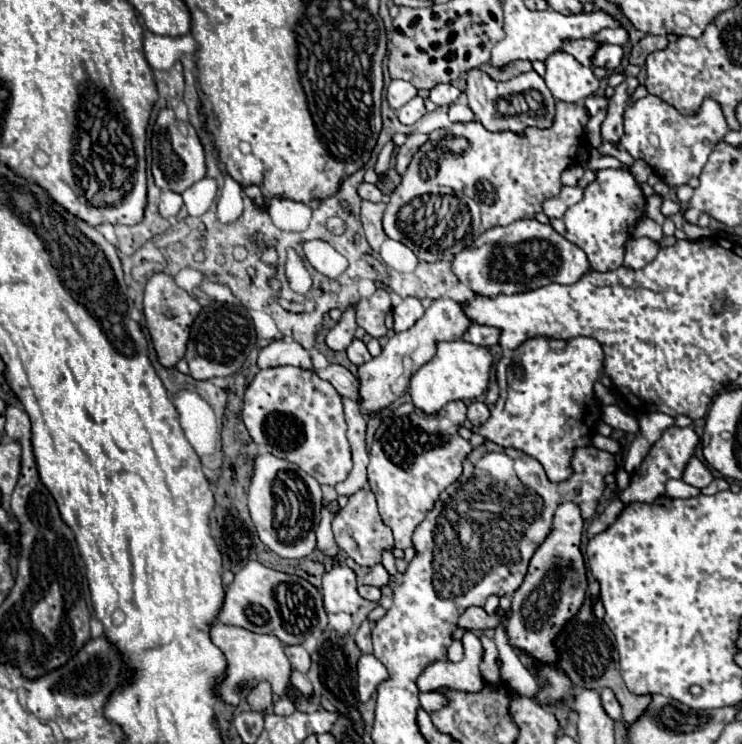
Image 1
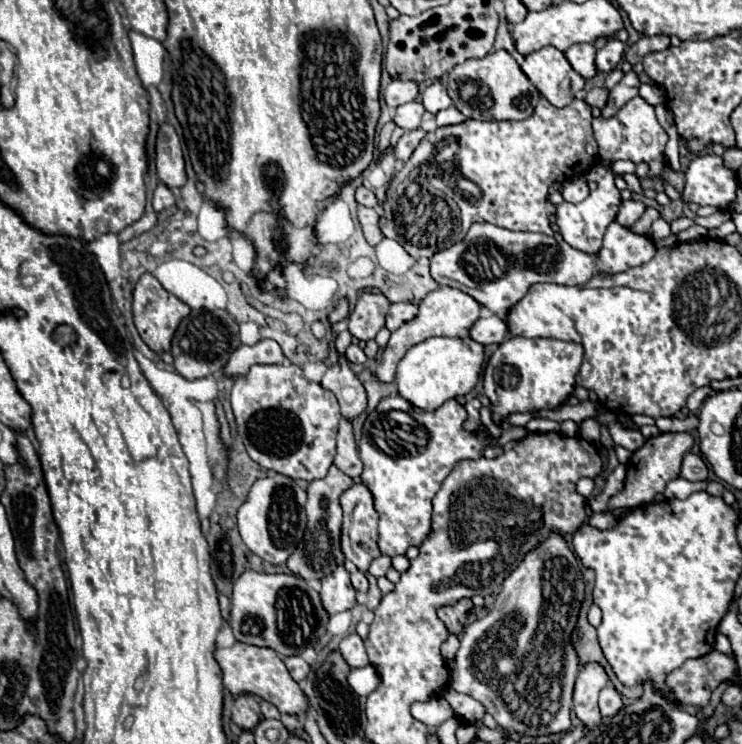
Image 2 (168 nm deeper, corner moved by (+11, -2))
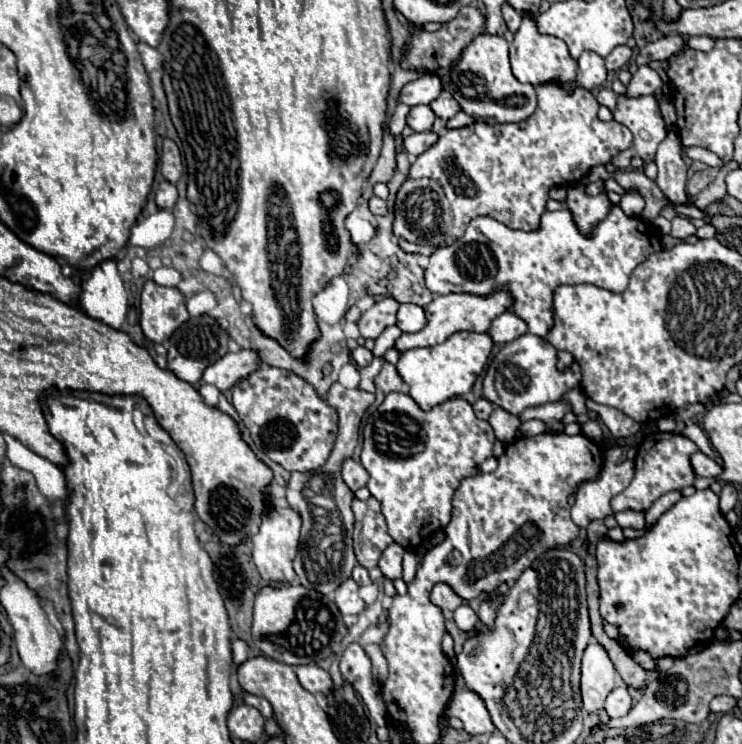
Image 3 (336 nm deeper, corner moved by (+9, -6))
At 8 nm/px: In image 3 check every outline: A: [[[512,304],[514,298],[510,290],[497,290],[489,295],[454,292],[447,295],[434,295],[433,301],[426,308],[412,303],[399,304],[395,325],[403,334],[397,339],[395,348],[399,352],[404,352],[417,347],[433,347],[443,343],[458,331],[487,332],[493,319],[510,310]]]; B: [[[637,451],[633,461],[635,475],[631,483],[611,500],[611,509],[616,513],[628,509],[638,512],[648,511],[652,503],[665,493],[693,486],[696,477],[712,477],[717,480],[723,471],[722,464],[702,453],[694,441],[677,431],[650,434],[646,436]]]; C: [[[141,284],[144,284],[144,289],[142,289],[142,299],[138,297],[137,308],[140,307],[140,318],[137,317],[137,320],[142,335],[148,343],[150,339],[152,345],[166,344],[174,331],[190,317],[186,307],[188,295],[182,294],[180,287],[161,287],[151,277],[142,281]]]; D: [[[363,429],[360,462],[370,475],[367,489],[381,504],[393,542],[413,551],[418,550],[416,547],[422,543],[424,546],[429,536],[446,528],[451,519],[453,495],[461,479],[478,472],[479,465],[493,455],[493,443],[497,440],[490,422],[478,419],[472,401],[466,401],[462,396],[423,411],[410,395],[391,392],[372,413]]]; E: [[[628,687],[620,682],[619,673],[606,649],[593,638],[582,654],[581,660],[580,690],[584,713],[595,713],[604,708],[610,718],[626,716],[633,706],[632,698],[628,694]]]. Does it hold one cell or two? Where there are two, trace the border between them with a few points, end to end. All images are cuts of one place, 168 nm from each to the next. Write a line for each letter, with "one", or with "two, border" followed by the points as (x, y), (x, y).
A: two, border (425, 308), (426, 322), (421, 329), (416, 332), (403, 333)
B: two, border (699, 450), (696, 450), (690, 456), (691, 467), (697, 476)
C: one
D: one
E: two, border (620, 682), (604, 699), (604, 707)

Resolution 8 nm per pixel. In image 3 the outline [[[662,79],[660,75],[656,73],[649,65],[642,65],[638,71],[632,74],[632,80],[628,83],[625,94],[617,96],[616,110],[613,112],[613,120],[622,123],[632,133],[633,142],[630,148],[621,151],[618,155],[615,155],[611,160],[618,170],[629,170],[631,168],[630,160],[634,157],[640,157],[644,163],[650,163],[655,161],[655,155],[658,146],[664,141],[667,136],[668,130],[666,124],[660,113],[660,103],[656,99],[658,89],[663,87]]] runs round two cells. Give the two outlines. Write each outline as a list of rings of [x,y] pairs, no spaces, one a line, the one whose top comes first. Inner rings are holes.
[[[642,65],[638,71],[632,74],[632,80],[628,83],[625,95],[628,97],[641,97],[657,94],[663,87],[660,75],[649,65]]]
[[[625,94],[617,96],[616,110],[613,112],[613,120],[622,123],[632,133],[633,142],[630,148],[621,151],[615,155],[611,160],[618,170],[629,170],[631,168],[630,160],[634,157],[640,157],[644,163],[655,161],[655,155],[658,146],[664,141],[667,136],[668,130],[666,124],[660,113],[660,103],[655,95],[641,96],[641,97],[628,97]]]

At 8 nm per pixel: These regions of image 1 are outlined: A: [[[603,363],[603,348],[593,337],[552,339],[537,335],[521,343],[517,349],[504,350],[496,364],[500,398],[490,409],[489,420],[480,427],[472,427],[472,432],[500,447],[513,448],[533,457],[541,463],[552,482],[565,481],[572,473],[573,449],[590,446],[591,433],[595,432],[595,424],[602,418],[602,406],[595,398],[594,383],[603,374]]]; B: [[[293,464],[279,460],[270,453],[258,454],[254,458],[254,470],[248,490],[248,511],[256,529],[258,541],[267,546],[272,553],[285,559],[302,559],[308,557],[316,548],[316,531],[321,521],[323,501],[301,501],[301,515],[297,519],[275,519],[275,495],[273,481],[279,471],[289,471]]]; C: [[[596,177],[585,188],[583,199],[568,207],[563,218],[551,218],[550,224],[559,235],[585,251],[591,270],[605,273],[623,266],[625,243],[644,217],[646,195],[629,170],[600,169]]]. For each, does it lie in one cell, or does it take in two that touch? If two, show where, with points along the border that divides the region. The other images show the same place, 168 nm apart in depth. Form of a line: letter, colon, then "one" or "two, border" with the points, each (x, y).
A: one
B: one
C: one

